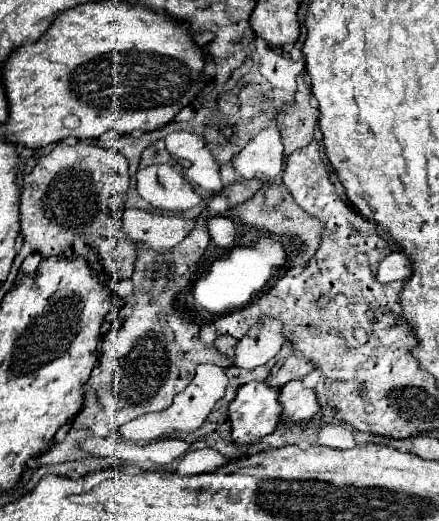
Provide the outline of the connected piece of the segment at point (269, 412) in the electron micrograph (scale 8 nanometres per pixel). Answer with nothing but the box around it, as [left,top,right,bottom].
[228,381,282,445]

